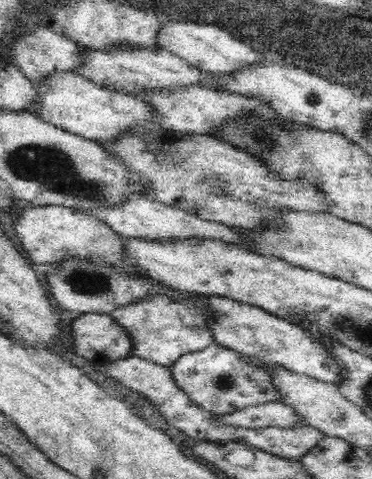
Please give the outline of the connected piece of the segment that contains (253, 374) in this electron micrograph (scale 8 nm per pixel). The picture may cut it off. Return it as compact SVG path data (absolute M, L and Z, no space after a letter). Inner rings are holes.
M211 344L204 350L184 354L172 366L176 384L196 405L216 416L234 414L248 407L274 402L282 403L281 392L273 381L277 365L270 365L232 350L221 344Z

